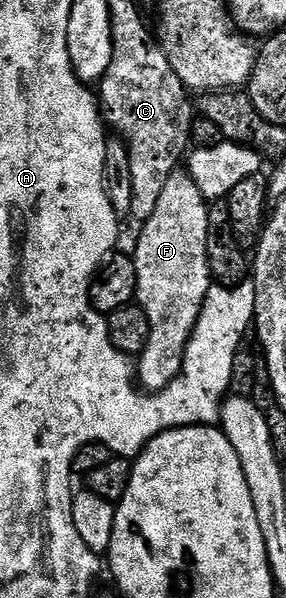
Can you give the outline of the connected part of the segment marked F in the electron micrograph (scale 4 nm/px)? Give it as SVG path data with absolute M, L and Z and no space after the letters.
M187 171L173 172L170 182L162 190L162 198L158 198L158 207L150 218L143 221L140 237L136 240L136 273L138 286L136 287L135 303L146 314L150 322L150 342L146 342L146 350L138 357L138 384L143 391L158 393L179 374L184 361L184 351L190 342L190 334L198 322L208 297L209 288L214 281L208 269L208 255L206 254L206 230L208 229L209 201L198 190Z

